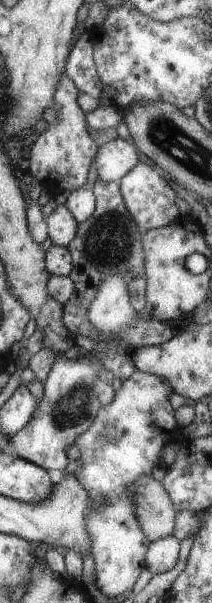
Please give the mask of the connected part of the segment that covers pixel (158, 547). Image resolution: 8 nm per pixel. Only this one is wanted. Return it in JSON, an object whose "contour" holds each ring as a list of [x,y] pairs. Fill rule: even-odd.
{"contour":[[[165,536],[150,542],[145,553],[145,567],[153,574],[160,574],[175,567],[180,541],[173,536]]]}

